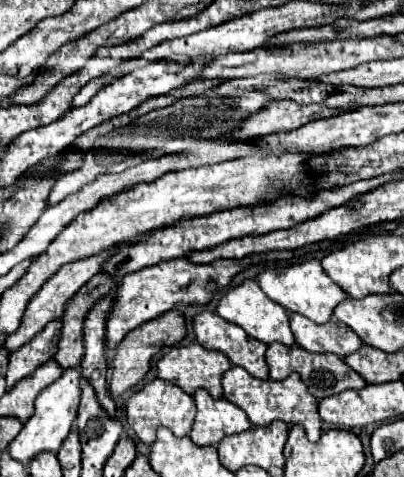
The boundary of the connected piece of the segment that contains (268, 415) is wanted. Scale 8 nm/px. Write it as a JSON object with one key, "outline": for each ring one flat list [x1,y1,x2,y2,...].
{"outline":[[231,367,223,377,223,397,229,399,231,403,235,403,237,407,241,407,255,427,265,427,271,421,279,419,289,425,293,425,293,423,303,425,309,441,317,441,321,435,321,417,317,413,317,401,307,391,307,387,303,385,303,381,297,373,289,375,283,381,269,381,269,379,257,381,245,369]]}

